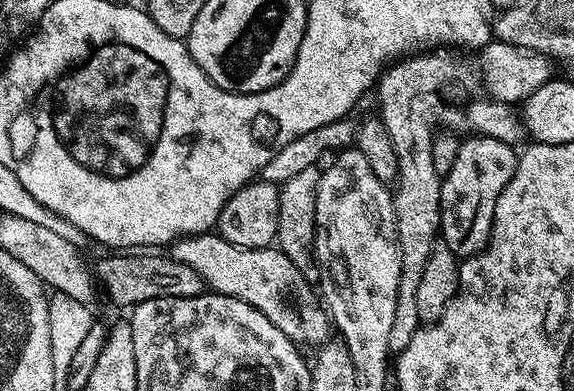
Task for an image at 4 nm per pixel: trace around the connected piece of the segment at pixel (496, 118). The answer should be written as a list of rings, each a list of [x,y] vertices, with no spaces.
[[[438,47],[432,51],[422,51],[416,55],[394,61],[378,77],[375,86],[377,93],[377,109],[383,127],[387,127],[387,135],[391,135],[391,147],[395,147],[397,160],[397,180],[393,194],[393,214],[397,220],[397,246],[401,252],[401,274],[399,275],[399,291],[395,303],[395,319],[391,326],[389,336],[390,350],[400,351],[411,343],[411,335],[422,324],[419,319],[419,307],[415,307],[415,294],[419,291],[419,279],[423,279],[423,267],[427,267],[427,259],[431,255],[433,246],[439,239],[439,226],[441,223],[441,177],[435,171],[435,163],[431,159],[431,147],[435,131],[458,131],[469,129],[474,134],[499,139],[503,143],[514,147],[520,146],[526,140],[524,120],[519,116],[512,104],[504,101],[484,99],[477,101],[469,110],[460,109],[457,105],[448,105],[441,97],[449,101],[465,101],[468,97],[482,96],[483,82],[478,66],[473,65],[465,57],[460,57],[460,52],[449,47]]]

